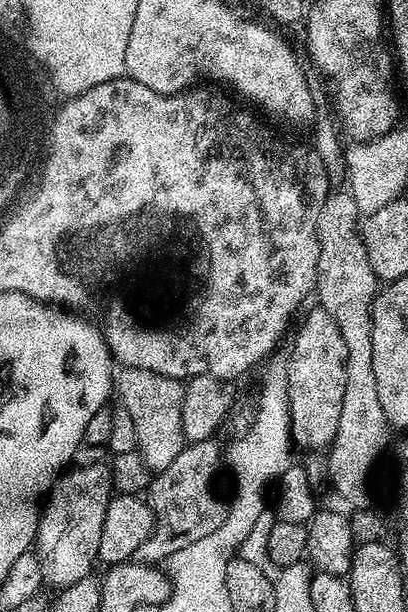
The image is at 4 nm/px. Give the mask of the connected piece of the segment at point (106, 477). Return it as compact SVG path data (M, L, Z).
M106 462L75 467L63 474L50 488L46 496L47 503L45 499L42 504L37 536L37 554L43 582L54 589L68 587L81 581L81 577L92 574L94 567L91 566L99 559L105 509L113 498L111 468Z

